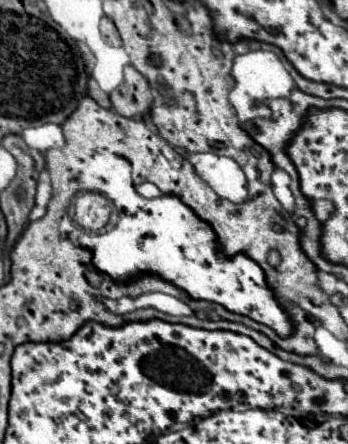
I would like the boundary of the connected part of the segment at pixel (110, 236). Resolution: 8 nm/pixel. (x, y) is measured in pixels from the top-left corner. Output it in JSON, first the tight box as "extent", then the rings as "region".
{"extent":[65,153,293,337],"region":[[[91,153],[91,169],[75,171],[75,179],[83,183],[85,191],[95,191],[111,201],[119,211],[117,227],[107,233],[91,233],[81,227],[65,231],[67,239],[75,245],[87,247],[93,253],[93,265],[107,273],[115,281],[129,281],[139,271],[151,271],[165,281],[185,289],[193,299],[205,299],[219,303],[233,313],[247,315],[259,323],[269,325],[277,335],[287,337],[293,331],[289,315],[279,307],[273,291],[265,283],[263,269],[245,255],[233,259],[225,257],[217,247],[213,229],[201,221],[179,197],[163,195],[159,199],[141,197],[131,181],[131,165],[123,157],[113,153],[99,155]]]}

